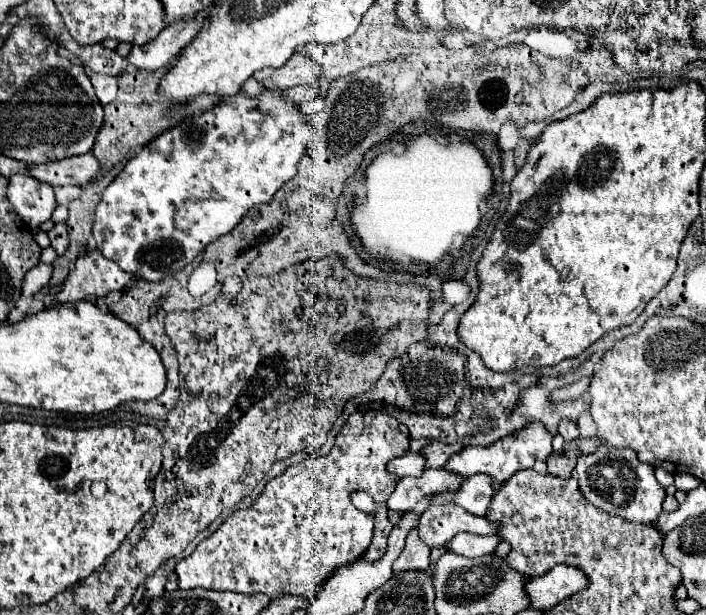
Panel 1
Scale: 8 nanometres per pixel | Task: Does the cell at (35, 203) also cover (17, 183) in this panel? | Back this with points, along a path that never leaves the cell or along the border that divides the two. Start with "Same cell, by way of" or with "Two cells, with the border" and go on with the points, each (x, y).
Same cell, by way of (24, 193)

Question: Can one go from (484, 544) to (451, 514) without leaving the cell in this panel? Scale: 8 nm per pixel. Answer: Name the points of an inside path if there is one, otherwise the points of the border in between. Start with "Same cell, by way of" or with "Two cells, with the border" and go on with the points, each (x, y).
Two cells, with the border (445, 546), (448, 543), (448, 540), (451, 540), (455, 535), (458, 535), (462, 532), (472, 533), (473, 535), (498, 534)

